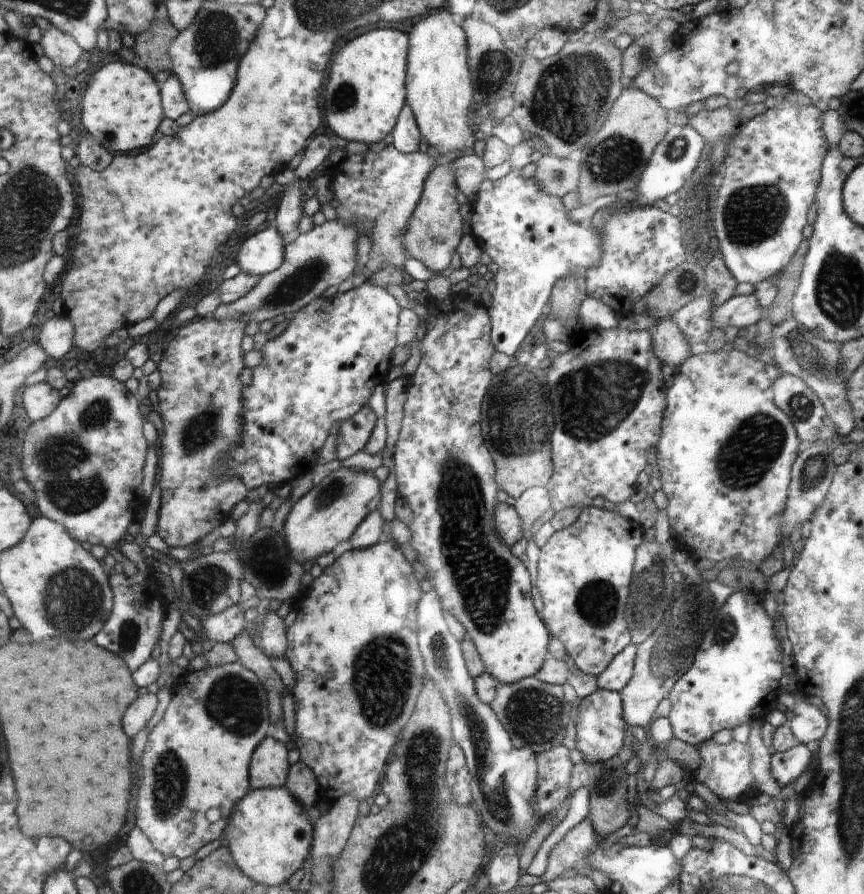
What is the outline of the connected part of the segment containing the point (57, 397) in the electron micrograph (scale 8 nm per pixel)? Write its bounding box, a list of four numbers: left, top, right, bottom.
[26,382,62,420]

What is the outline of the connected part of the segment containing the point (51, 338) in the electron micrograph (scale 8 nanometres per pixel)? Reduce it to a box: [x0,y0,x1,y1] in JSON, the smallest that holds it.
[39,316,77,358]

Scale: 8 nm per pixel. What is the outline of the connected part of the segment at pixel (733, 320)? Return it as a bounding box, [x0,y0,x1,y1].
[713,294,765,329]

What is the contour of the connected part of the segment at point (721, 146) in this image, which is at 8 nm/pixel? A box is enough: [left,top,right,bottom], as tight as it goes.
[688,108,738,166]

